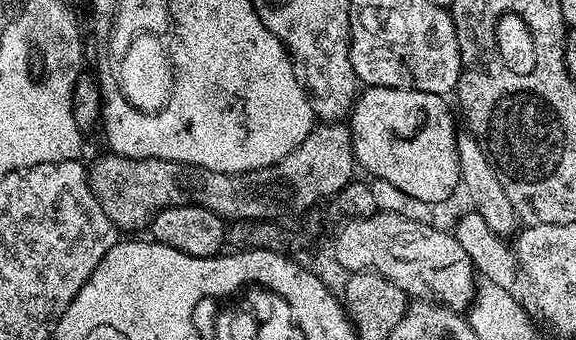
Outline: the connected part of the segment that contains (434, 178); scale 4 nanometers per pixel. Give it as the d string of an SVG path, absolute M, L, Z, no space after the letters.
M367 86L357 96L353 112L348 118L357 164L362 169L364 167L370 173L369 176L388 181L401 189L402 193L433 207L439 206L461 184L457 151L458 128L447 103L447 98L438 94L397 87Z

